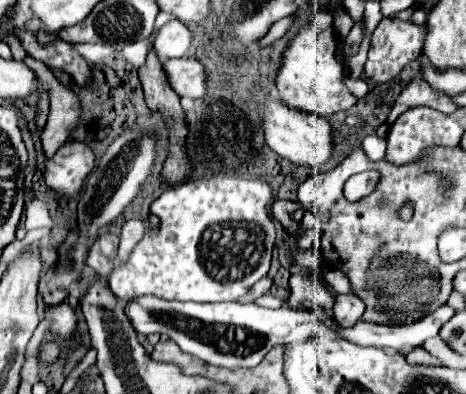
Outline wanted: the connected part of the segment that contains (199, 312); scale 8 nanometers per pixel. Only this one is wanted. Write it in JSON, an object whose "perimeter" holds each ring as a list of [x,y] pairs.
{"perimeter":[[[140,296],[126,304],[126,316],[140,334],[166,334],[184,352],[204,360],[212,366],[222,368],[256,368],[264,356],[278,344],[288,344],[292,340],[306,340],[314,334],[318,316],[312,310],[294,310],[282,306],[278,310],[262,308],[258,304],[222,302],[222,304],[198,304],[164,300],[158,296]]]}

